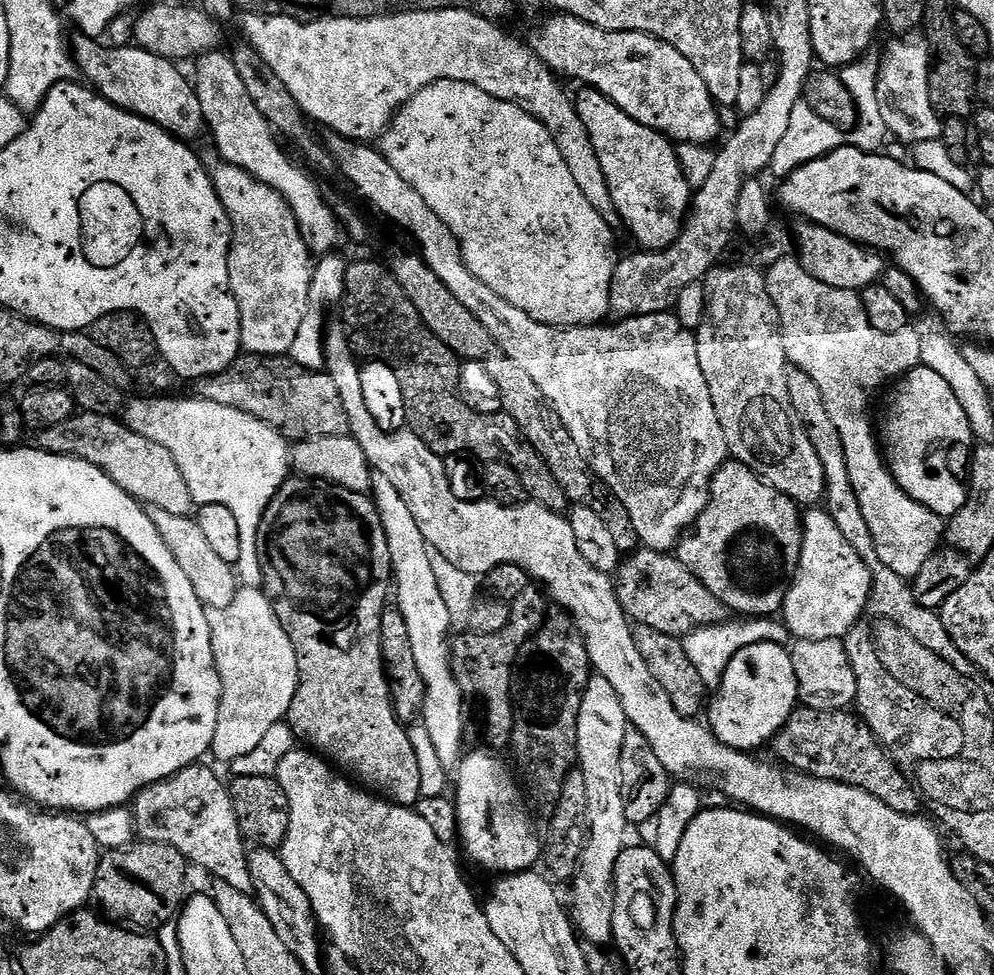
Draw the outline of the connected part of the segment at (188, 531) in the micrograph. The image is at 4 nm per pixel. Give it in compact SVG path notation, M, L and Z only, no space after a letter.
M148 508L147 514L154 522L158 534L162 534L162 540L166 542L170 554L174 554L174 562L178 562L178 566L182 566L186 578L190 578L190 586L194 586L194 594L198 594L205 609L222 610L226 606L230 606L230 602L234 602L238 591L237 569L211 548L210 541L206 539L202 531L199 519L182 514L170 514L167 510L157 508Z

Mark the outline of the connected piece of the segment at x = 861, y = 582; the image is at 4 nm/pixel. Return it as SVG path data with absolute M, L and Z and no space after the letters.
M812 506L803 513L804 541L800 566L784 596L782 623L796 640L834 640L848 635L862 619L872 596L872 572L842 538L834 518L823 507Z

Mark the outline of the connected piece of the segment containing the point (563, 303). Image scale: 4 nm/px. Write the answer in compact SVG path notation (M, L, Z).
M446 80L442 84L426 86L414 98L410 98L410 102L401 106L383 136L379 137L378 147L384 153L386 162L390 162L390 166L394 166L394 170L398 170L398 174L402 174L402 178L406 178L406 182L410 182L410 186L418 190L422 202L430 206L430 210L460 243L460 255L467 268L482 282L486 282L486 286L490 286L494 294L510 302L510 306L518 306L518 310L530 314L530 318L534 318L539 324L549 324L555 328L591 326L601 323L605 319L604 315L609 315L610 286L618 263L616 240L612 237L613 227L607 224L602 214L598 214L598 210L594 210L594 206L590 206L590 202L586 202L582 189L575 184L574 177L566 167L566 158L562 158L558 146L554 146L554 138L550 138L542 121L535 120L516 104L495 100L490 94L486 94L486 90L478 90L478 86Z

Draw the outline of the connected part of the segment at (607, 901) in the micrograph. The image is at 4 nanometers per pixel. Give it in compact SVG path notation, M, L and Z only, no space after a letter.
M593 675L584 691L582 706L578 714L578 738L576 739L576 755L578 770L586 778L586 802L588 803L588 822L584 853L580 859L580 868L576 871L576 879L571 881L572 904L570 903L570 919L579 935L589 944L608 946L612 944L614 930L614 894L616 893L616 863L626 847L624 835L630 831L626 818L626 810L622 802L622 742L626 738L626 730L630 727L626 718L626 710L622 710L622 702L618 694L614 694L614 686L606 682L606 678Z

